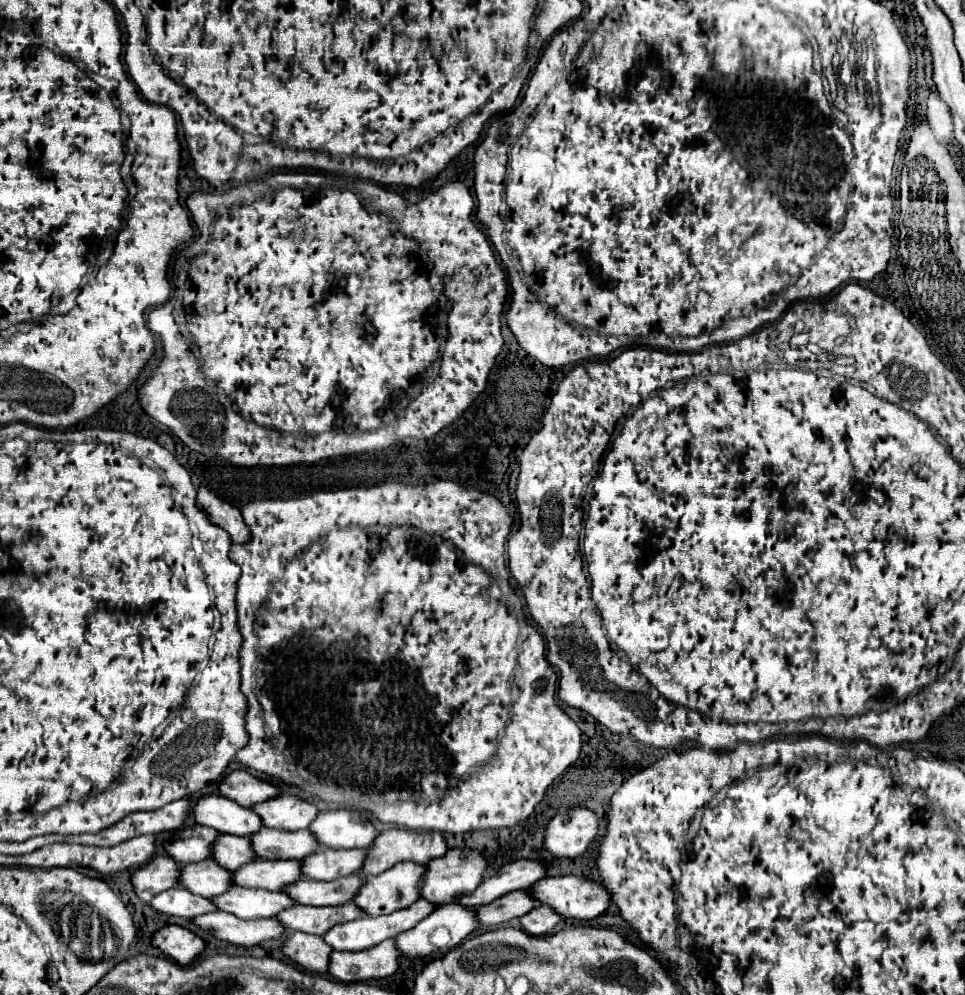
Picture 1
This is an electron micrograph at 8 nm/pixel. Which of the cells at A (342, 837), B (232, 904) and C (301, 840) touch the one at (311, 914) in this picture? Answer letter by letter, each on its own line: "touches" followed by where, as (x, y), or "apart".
A: apart
B: touches (285, 909)
C: apart

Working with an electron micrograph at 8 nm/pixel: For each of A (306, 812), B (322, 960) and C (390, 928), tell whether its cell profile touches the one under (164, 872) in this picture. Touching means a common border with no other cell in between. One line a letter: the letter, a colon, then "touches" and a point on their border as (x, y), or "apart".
A: apart
B: apart
C: apart

